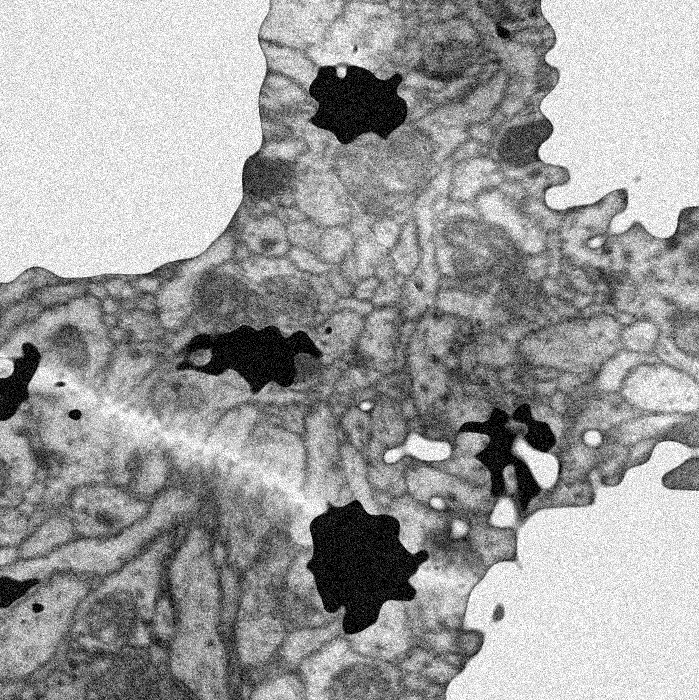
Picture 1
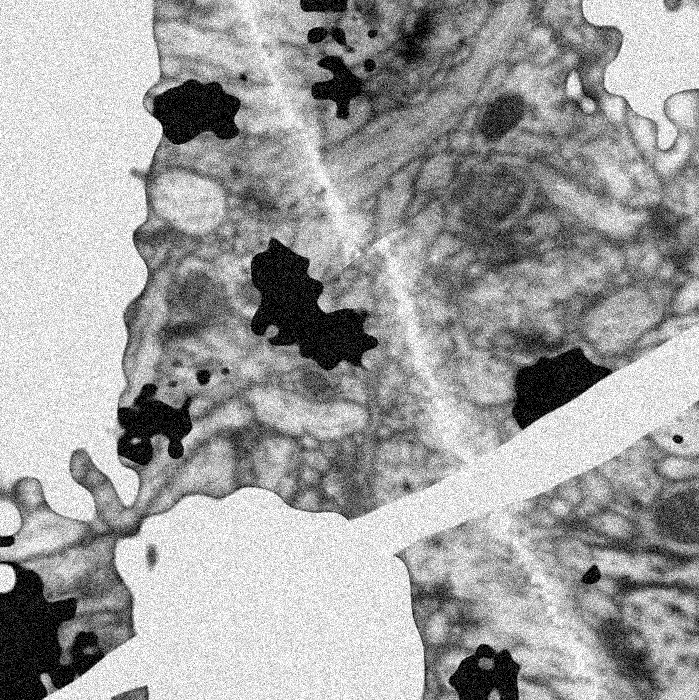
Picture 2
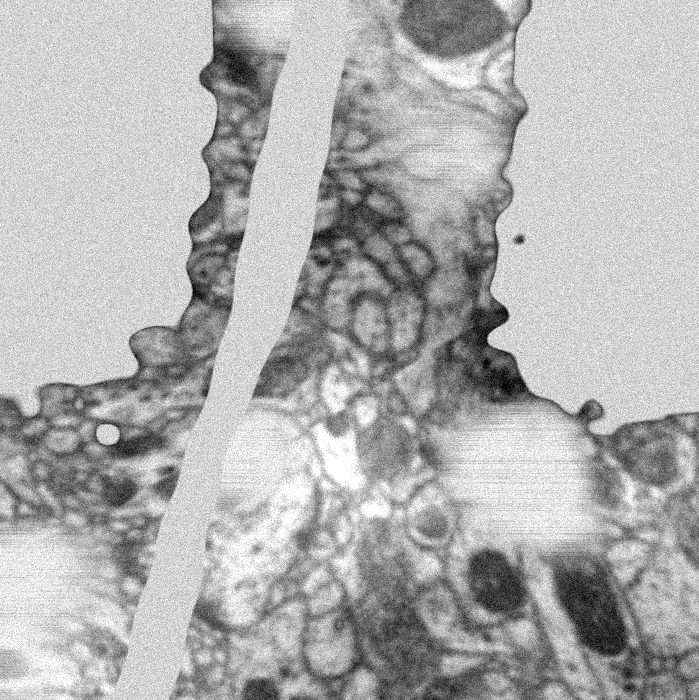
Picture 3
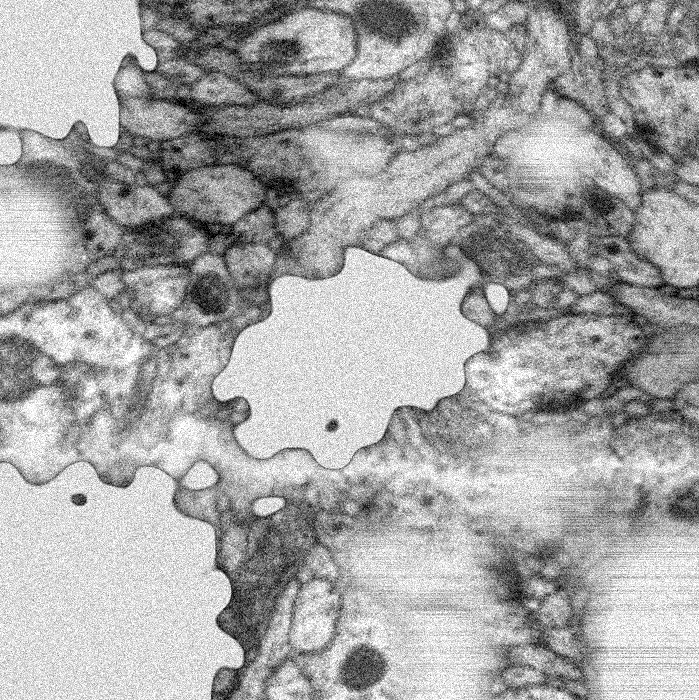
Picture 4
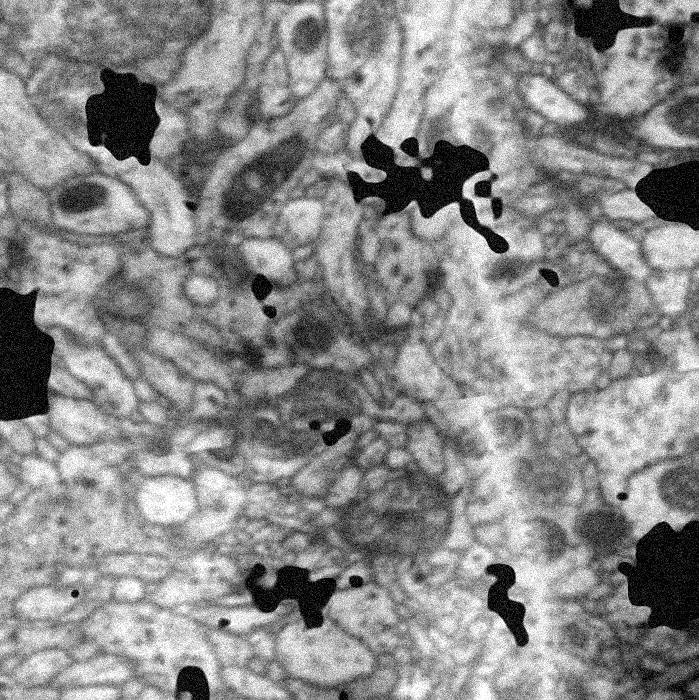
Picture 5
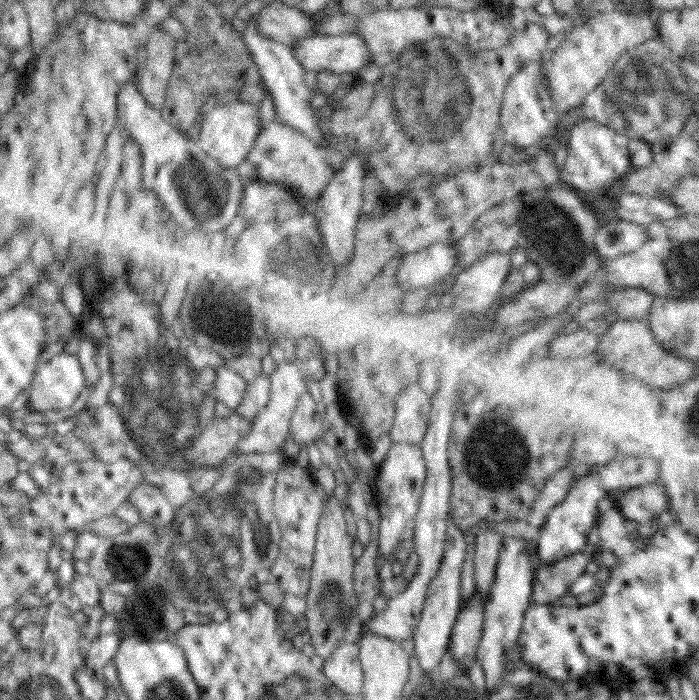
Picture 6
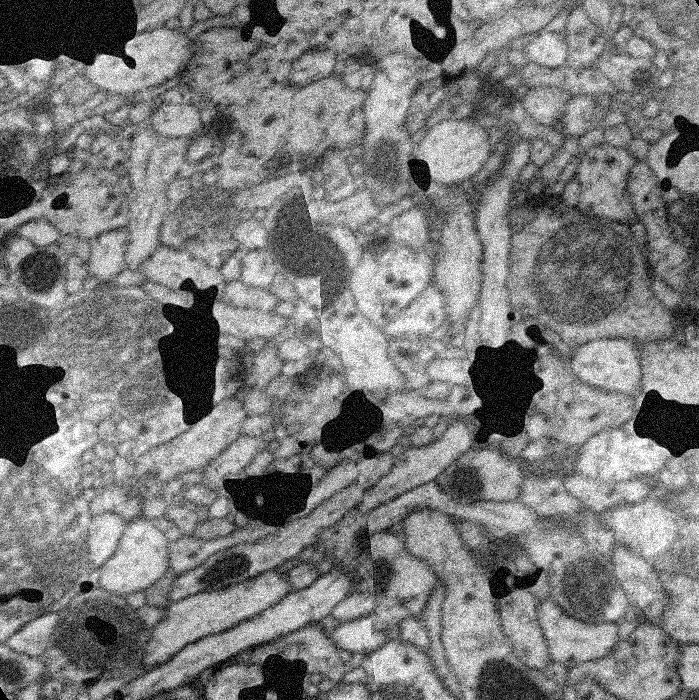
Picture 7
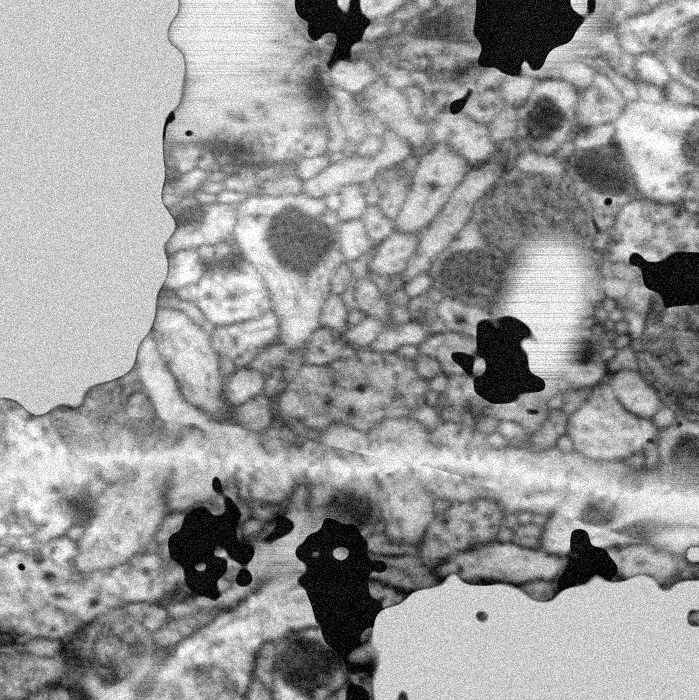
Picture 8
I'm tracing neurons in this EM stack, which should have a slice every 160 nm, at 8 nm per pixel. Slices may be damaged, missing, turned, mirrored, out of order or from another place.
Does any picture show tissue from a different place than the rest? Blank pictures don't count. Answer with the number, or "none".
none

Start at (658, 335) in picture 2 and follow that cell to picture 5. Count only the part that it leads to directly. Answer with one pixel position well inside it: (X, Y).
(625, 252)

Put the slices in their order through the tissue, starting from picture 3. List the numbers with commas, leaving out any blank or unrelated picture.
3, 4, 2, 1, 5, 6, 7, 8

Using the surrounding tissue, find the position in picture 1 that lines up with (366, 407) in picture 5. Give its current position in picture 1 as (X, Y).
(326, 307)

